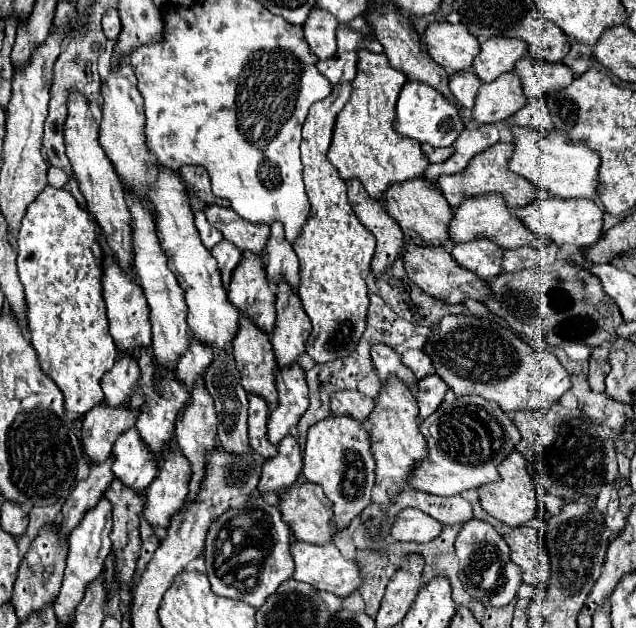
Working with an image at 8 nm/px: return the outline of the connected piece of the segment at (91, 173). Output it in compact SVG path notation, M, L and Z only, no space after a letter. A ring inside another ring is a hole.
M70 93L68 119L66 119L66 127L64 127L64 139L66 139L66 155L68 155L70 163L72 163L74 177L80 183L80 191L82 191L82 195L86 199L88 211L94 215L96 223L104 231L106 243L114 251L114 257L116 257L118 265L124 271L130 271L132 269L132 261L134 261L134 253L132 253L130 211L128 211L128 203L124 199L126 191L124 191L122 181L118 179L112 163L104 155L104 149L100 145L98 123L94 121L86 99L82 95L78 95L78 93Z

